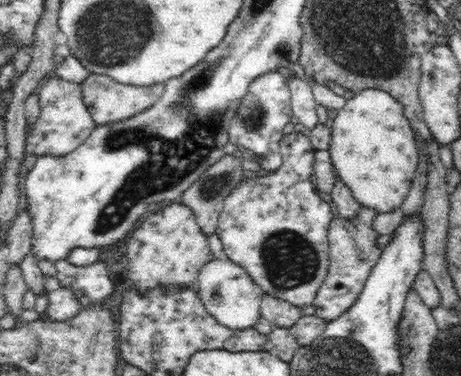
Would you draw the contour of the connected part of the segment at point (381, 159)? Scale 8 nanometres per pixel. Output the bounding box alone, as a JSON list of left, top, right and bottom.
[327,90,420,214]

